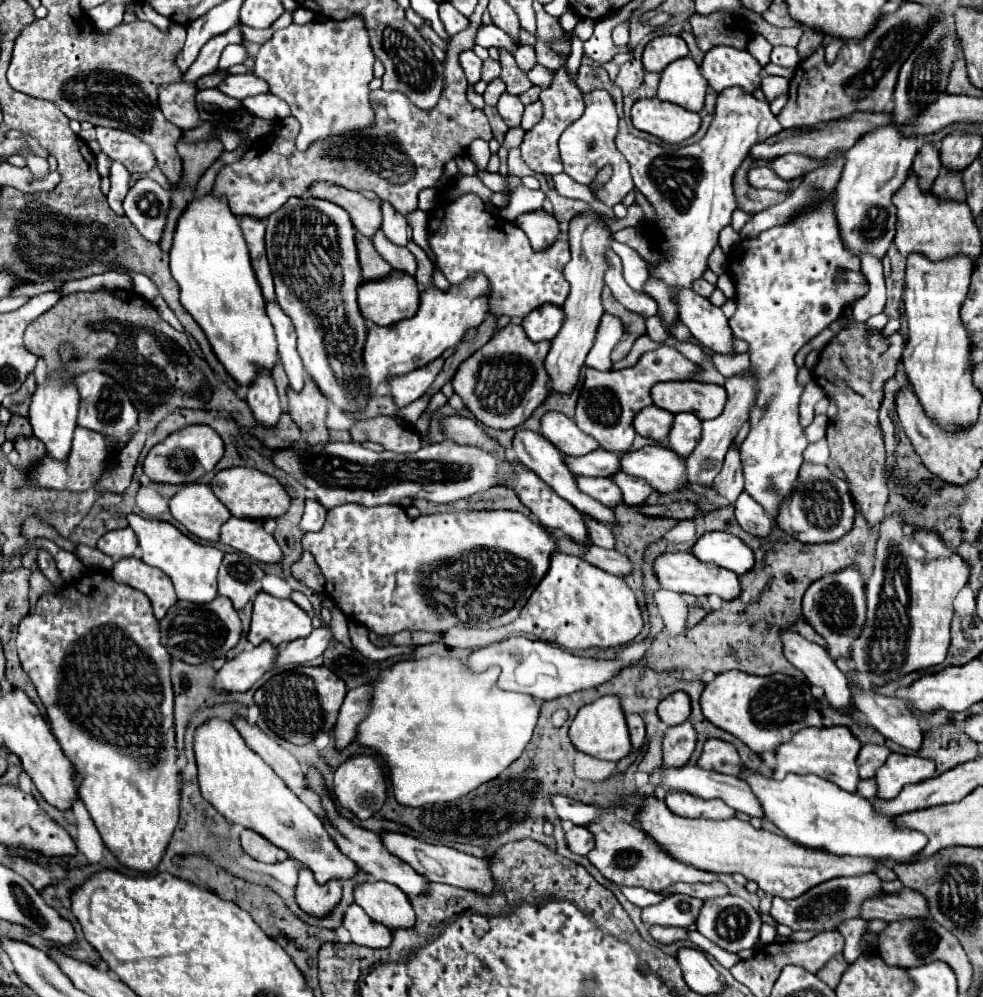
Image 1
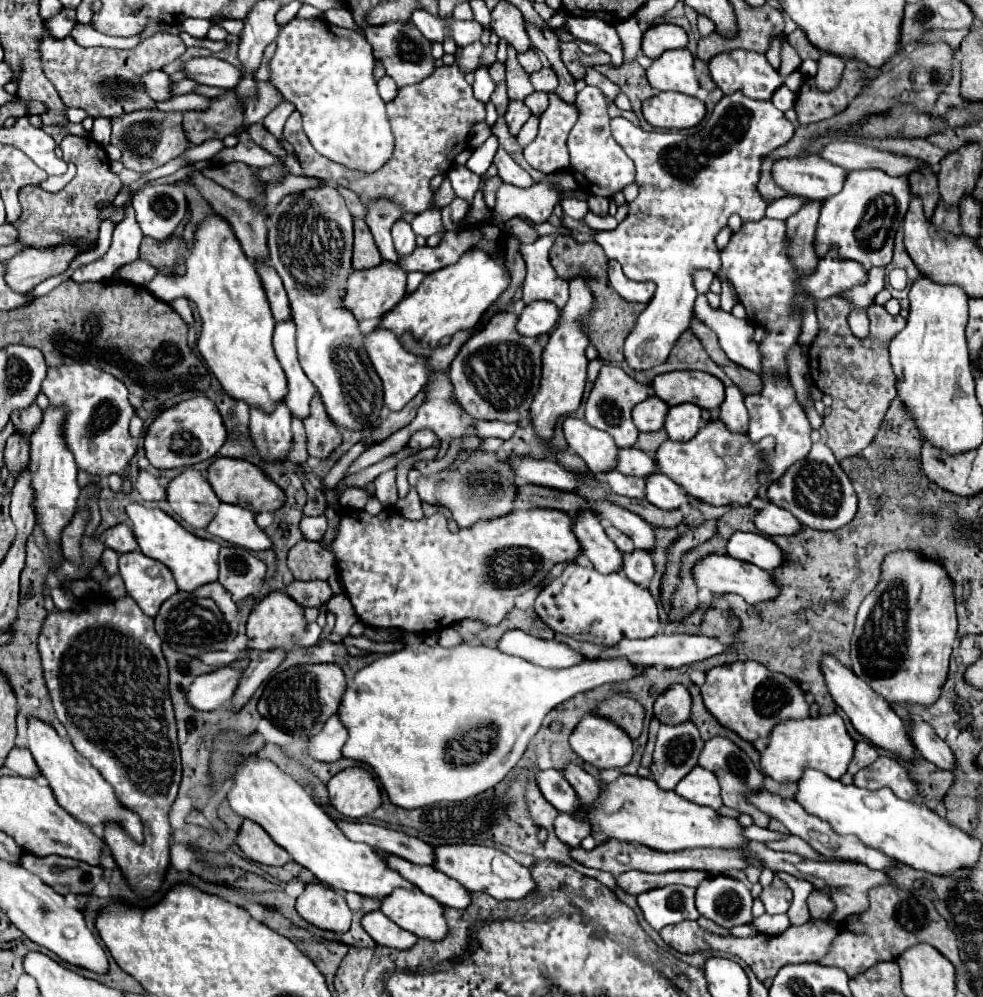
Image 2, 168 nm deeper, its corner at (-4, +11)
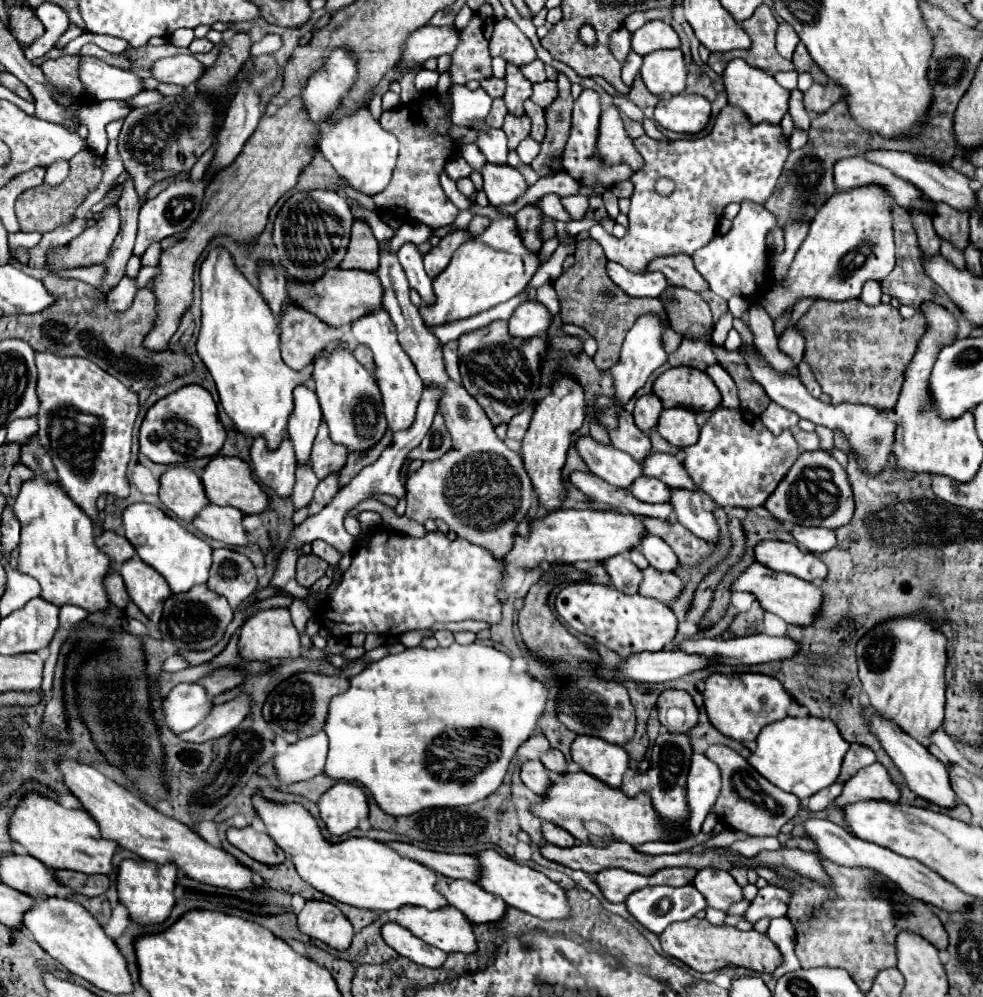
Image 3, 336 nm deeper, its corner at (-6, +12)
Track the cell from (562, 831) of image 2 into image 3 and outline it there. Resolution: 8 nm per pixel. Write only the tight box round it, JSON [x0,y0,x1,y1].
[542,821,576,847]

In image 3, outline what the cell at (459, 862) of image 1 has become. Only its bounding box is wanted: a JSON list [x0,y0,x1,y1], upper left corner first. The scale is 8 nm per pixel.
[472,849,570,921]

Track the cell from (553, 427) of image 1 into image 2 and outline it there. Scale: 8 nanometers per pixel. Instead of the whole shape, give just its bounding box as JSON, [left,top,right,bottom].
[564,416,618,476]

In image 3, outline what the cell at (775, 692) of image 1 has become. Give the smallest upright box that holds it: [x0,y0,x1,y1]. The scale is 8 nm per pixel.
[704,673,792,741]

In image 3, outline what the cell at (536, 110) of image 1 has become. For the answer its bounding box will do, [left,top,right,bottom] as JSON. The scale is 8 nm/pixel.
[516,135,540,163]

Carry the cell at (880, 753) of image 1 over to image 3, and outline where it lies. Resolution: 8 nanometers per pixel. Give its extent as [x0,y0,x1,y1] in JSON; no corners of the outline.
[838,743,876,781]

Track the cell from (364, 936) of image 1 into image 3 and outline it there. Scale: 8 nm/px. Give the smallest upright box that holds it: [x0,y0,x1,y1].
[382,923,446,967]

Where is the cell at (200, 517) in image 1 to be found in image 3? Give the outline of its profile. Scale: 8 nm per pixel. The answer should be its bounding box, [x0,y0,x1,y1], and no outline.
[160,465,210,523]

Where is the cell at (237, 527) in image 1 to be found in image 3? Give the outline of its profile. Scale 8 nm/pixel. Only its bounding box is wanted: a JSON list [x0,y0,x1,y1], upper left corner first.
[192,505,250,545]

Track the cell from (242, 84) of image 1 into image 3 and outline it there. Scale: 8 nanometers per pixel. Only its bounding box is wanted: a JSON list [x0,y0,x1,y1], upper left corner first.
[152,55,206,87]

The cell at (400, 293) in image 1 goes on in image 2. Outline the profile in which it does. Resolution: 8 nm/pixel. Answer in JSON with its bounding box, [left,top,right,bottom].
[342,262,406,322]

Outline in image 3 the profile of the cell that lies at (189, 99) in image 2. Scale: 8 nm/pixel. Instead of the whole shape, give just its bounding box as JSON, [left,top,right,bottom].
[74,101,134,155]

